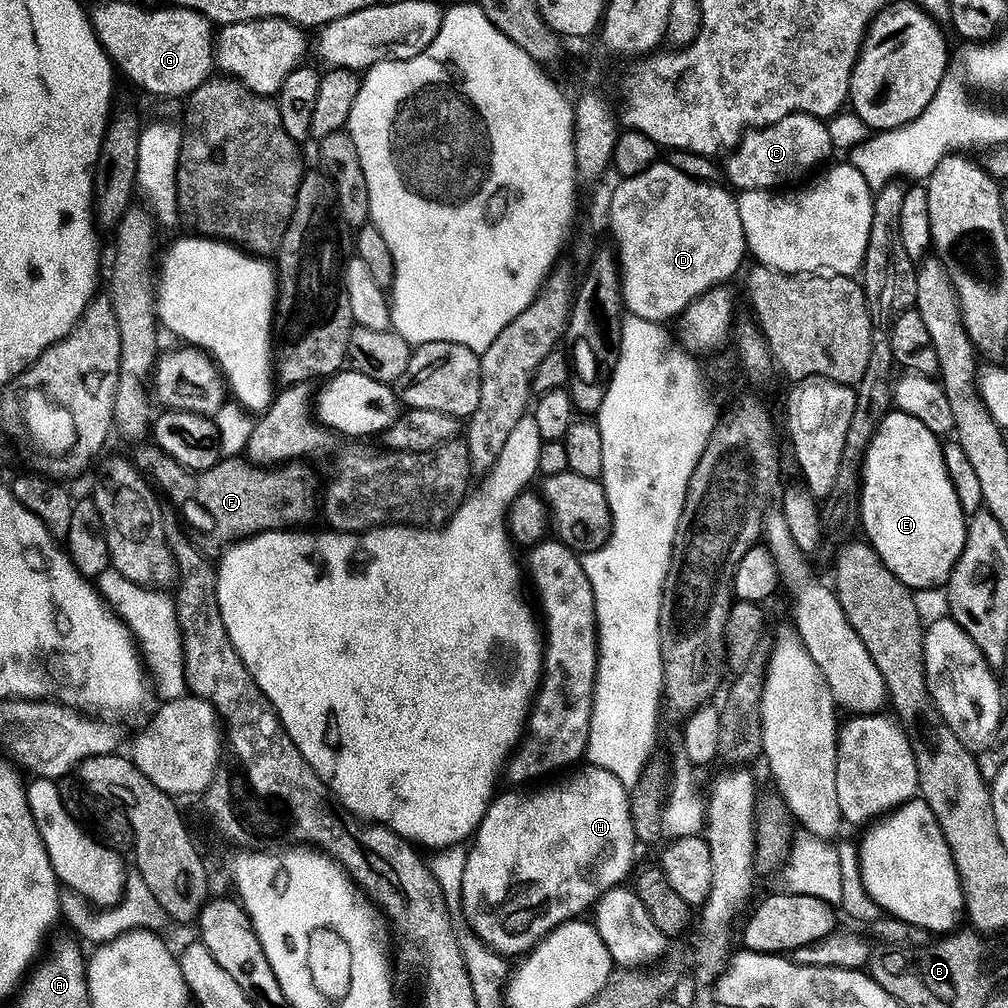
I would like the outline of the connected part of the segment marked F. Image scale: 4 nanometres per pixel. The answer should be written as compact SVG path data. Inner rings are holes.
M152 442L143 446L136 446L130 452L130 459L137 468L143 470L159 487L164 487L163 495L176 500L180 512L184 515L183 523L193 533L201 532L212 540L217 540L220 546L235 544L237 540L244 540L247 536L257 536L260 532L273 530L292 530L297 526L304 526L312 515L318 512L318 488L316 492L316 476L307 468L304 462L285 462L279 466L261 466L249 462L244 458L221 458L209 469L192 471L180 465L163 449Z

